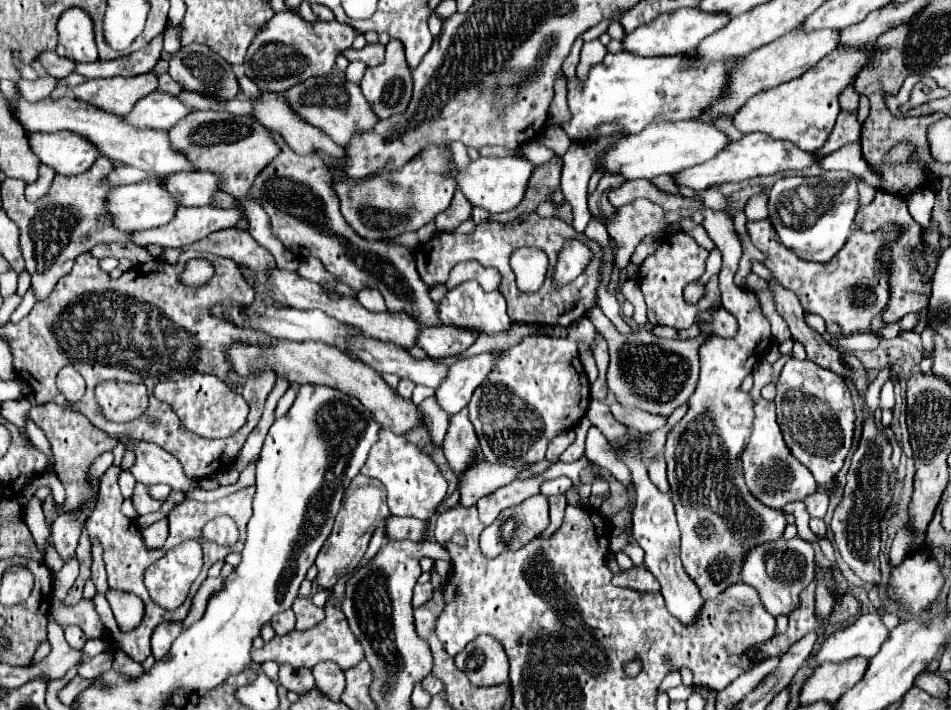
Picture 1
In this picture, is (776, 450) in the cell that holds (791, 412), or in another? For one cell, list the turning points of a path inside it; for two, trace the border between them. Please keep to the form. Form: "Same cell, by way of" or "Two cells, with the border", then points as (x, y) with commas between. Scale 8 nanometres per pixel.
Two cells, with the border (774, 401), (777, 423), (782, 431), (784, 442), (792, 456), (808, 467), (816, 481), (817, 487)

